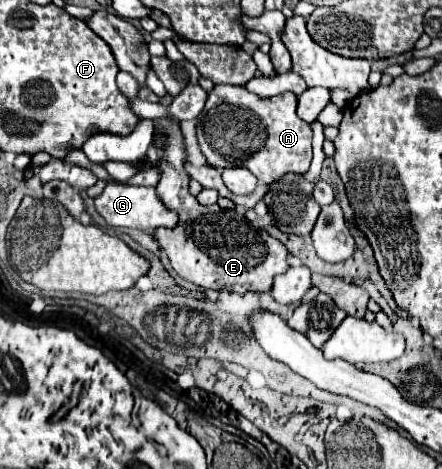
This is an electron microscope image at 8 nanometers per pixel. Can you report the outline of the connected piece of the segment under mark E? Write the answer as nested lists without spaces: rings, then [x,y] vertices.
[[[156,119],[154,127],[168,133],[166,144],[160,150],[160,159],[156,167],[161,177],[156,185],[160,201],[178,215],[178,225],[174,229],[156,229],[154,239],[160,249],[166,251],[172,269],[186,281],[204,287],[204,289],[226,289],[244,295],[246,291],[270,291],[274,275],[286,273],[286,247],[270,237],[262,229],[254,229],[244,213],[236,209],[222,209],[216,205],[200,205],[194,195],[188,191],[188,175],[184,173],[186,148],[184,139],[176,121]]]

